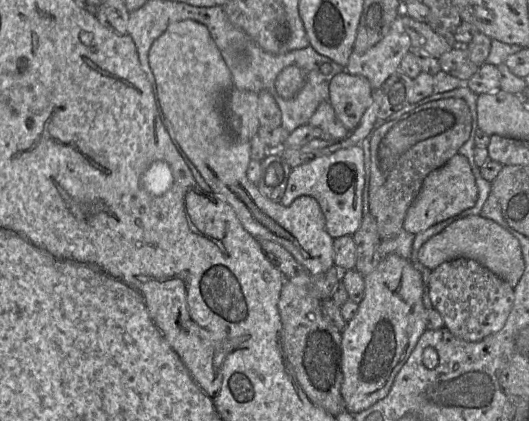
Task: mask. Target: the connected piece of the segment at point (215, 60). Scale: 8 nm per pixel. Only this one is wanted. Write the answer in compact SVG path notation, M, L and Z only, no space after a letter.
M182 20L170 24L165 32L159 36L151 45L149 51L149 65L155 77L156 85L154 96L158 106L159 115L161 117L162 123L167 130L173 144L177 150L181 153L182 156L186 155L187 158L192 162L196 167L199 173L202 175L207 184L211 187L212 193L221 197L226 201L236 213L239 221L243 225L244 229L250 233L257 240L270 240L276 242L284 247L296 261L301 264L310 275L318 275L326 272L328 269L334 266L334 253L333 253L333 238L328 234L325 227L325 217L320 208L319 203L312 196L302 195L296 198L291 205L284 206L280 202L274 202L264 196L258 189L257 185L250 182L246 176L246 171L248 165L251 161L250 150L251 145L250 141L240 142L238 141L229 131L225 122L224 117L222 116L222 98L225 93L233 87L232 74L224 61L220 50L218 49L216 43L212 39L208 28L195 20Z

